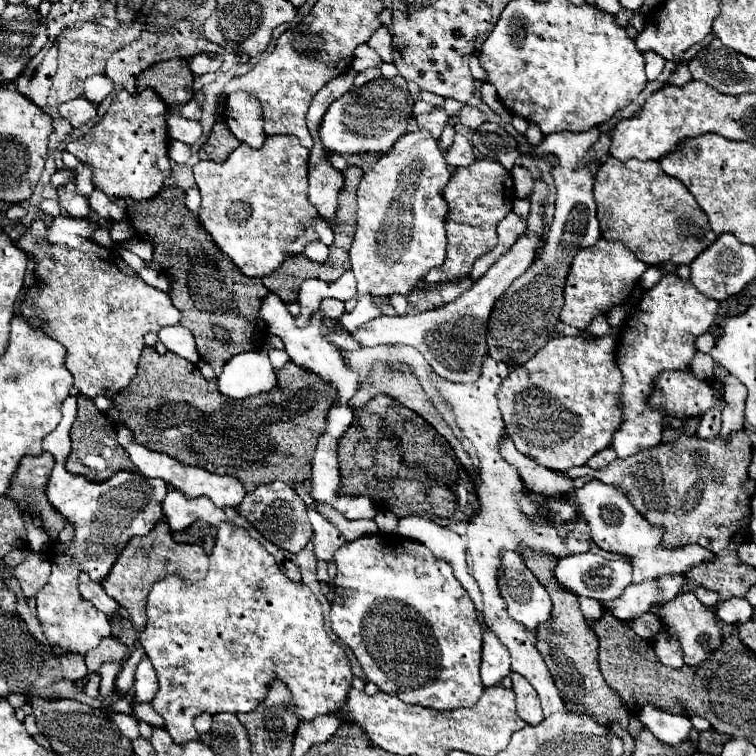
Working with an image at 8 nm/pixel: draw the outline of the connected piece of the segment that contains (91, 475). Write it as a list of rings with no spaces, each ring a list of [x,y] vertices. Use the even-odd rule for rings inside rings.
[[[78,395],[78,415],[72,425],[70,439],[72,439],[72,453],[66,459],[66,469],[74,475],[84,475],[90,481],[106,481],[120,469],[136,471],[134,463],[130,463],[130,457],[126,455],[126,449],[118,443],[114,423],[108,421],[106,415],[98,411],[94,403],[84,395]]]

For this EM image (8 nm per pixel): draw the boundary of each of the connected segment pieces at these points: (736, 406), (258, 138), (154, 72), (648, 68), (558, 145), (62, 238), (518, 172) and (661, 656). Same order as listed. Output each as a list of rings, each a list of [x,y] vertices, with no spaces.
[[[726,375],[720,437],[728,437],[732,431],[744,427],[744,405],[746,405],[746,385],[734,375]]]
[[[230,93],[226,99],[224,121],[230,131],[246,145],[260,149],[266,133],[262,129],[262,109],[258,99],[248,93]]]
[[[168,59],[156,63],[154,67],[148,67],[146,71],[142,71],[142,75],[138,75],[136,85],[138,91],[144,91],[146,87],[158,91],[158,95],[168,107],[186,103],[194,97],[194,75],[186,59]]]
[[[646,51],[643,53],[645,59],[645,73],[646,77],[648,77],[648,81],[654,81],[660,73],[662,73],[662,69],[664,69],[664,59],[660,57],[660,55],[656,55],[656,53],[652,53],[652,51]]]
[[[590,129],[584,133],[560,131],[546,135],[544,141],[536,147],[536,155],[556,155],[556,159],[564,165],[578,167],[586,155],[586,151],[596,143],[600,131]]]
[[[58,215],[48,233],[50,243],[62,243],[68,247],[80,247],[84,241],[90,241],[94,231],[98,229],[98,223],[90,219],[74,219],[74,217],[62,217]]]
[[[514,165],[512,177],[514,177],[516,197],[530,197],[532,195],[532,173],[524,165]]]
[[[662,625],[660,633],[654,637],[654,649],[658,661],[668,667],[682,667],[682,647],[678,647],[676,639],[670,639],[666,633],[666,625]]]

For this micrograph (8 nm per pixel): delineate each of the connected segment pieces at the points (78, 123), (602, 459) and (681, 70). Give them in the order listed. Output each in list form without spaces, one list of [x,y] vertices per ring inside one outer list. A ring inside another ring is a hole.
[[[78,97],[78,99],[72,99],[72,101],[62,103],[62,105],[58,107],[58,111],[60,111],[60,115],[62,115],[64,119],[70,121],[70,125],[72,125],[74,129],[86,125],[90,119],[96,117],[96,105],[90,103],[88,99],[84,99],[84,97]]]
[[[608,447],[608,451],[600,451],[598,455],[594,455],[590,461],[588,461],[588,467],[592,469],[602,469],[606,467],[610,461],[616,459],[616,451],[612,447]]]
[[[682,63],[682,65],[678,65],[676,71],[670,75],[668,83],[670,83],[670,85],[684,85],[684,83],[688,83],[690,79],[692,79],[692,75],[690,75],[688,67]]]

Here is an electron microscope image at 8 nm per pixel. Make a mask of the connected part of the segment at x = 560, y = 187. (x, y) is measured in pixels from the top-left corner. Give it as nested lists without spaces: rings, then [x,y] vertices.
[[[558,163],[552,165],[552,177],[556,185],[556,213],[546,235],[546,245],[530,269],[518,277],[496,301],[488,321],[488,355],[510,365],[526,363],[554,335],[564,299],[562,287],[572,257],[578,249],[590,247],[600,239],[600,225],[596,219],[596,203],[592,195],[594,177],[590,171],[584,165],[572,169]]]

